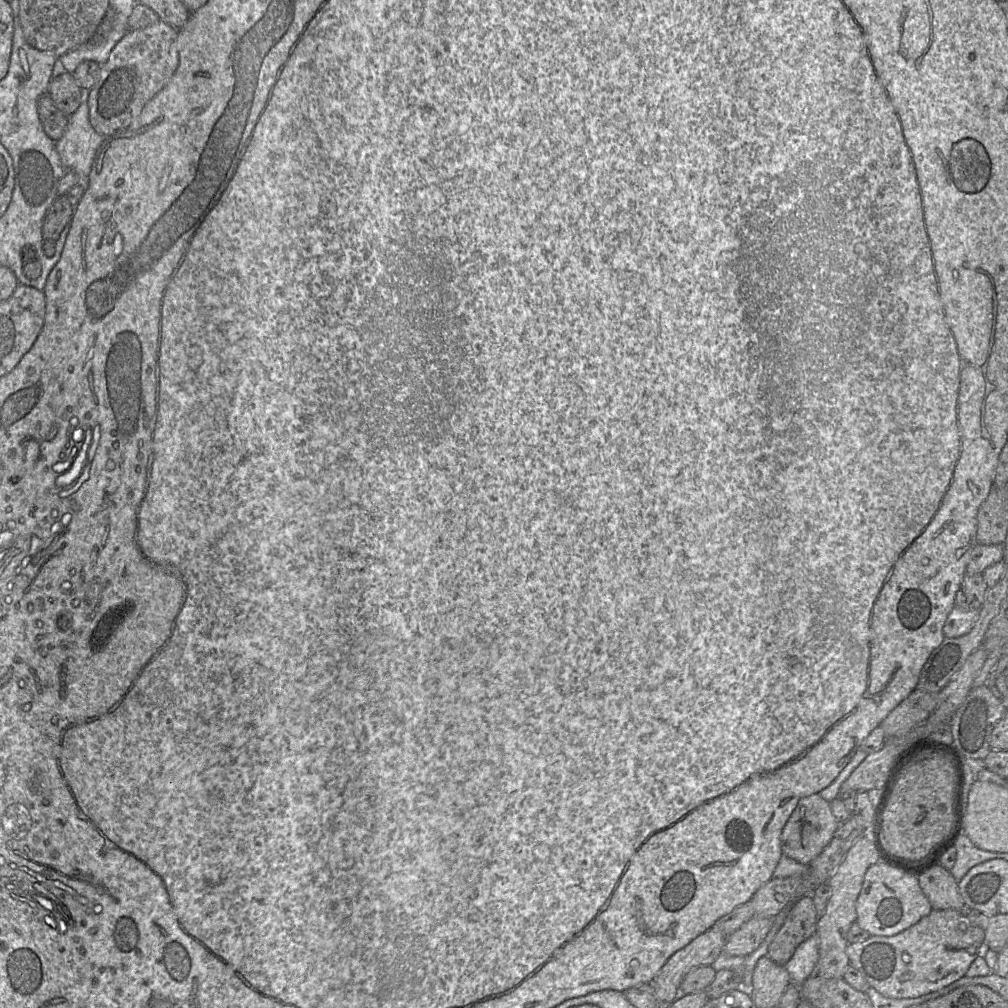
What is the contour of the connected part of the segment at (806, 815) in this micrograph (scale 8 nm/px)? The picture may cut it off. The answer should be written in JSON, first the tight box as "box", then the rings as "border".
{"box":[782,794,839,865],"border":[[[819,794],[801,798],[782,830],[782,852],[799,863],[809,865],[830,843],[839,825],[832,813],[830,802]]]}

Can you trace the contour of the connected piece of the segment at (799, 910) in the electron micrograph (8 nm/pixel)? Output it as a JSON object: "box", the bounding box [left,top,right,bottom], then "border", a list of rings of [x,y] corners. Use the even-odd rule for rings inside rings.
{"box":[767,894,818,966],"border":[[[812,894],[801,897],[788,913],[782,927],[769,945],[767,956],[785,966],[797,947],[816,934],[818,916]]]}

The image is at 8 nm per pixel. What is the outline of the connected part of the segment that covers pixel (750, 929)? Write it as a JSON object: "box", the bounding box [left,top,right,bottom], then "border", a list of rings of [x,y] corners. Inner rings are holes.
{"box":[723,918,773,957],"border":[[[751,918],[727,937],[723,953],[730,956],[747,957],[764,941],[772,925],[773,918]]]}

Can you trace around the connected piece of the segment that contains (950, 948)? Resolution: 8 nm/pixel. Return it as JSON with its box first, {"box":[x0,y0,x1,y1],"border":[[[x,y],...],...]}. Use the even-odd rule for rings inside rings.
{"box":[848,909,984,998],"border":[[[954,909],[932,910],[908,929],[894,936],[870,936],[863,942],[848,944],[850,966],[857,969],[871,987],[887,998],[917,998],[938,991],[965,976],[972,962],[984,950],[984,931]]]}

